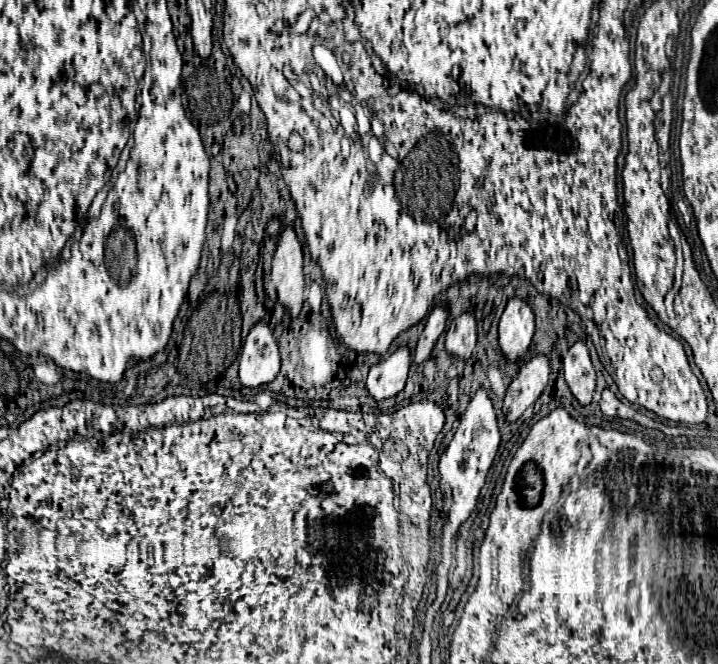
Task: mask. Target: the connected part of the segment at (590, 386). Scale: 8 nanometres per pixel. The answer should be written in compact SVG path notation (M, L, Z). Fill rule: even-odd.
M575 342L569 348L563 360L563 370L565 370L565 382L571 388L573 396L579 400L579 404L587 406L595 392L595 370L587 346L583 342Z

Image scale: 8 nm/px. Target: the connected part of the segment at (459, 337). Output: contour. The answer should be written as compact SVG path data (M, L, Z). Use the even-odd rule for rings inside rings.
M471 314L455 318L447 330L447 352L455 358L471 358L477 344L477 322Z

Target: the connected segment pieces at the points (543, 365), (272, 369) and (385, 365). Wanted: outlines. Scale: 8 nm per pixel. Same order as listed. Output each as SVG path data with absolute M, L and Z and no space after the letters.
M543 354L531 358L527 364L523 364L523 368L519 370L517 378L509 384L507 394L505 394L503 414L505 414L507 422L519 420L523 416L523 412L537 402L537 398L541 396L541 392L547 386L549 372L551 372L549 360Z
M259 322L249 332L243 350L239 354L239 380L243 386L257 388L277 378L281 366L279 346L271 328Z
M407 346L397 348L387 360L371 366L367 376L367 390L375 400L397 396L407 382L411 366L411 354Z

